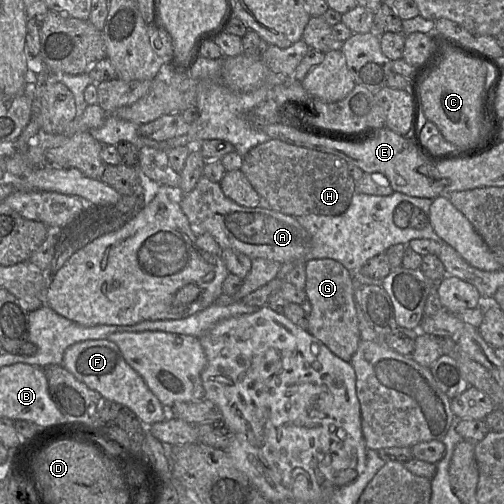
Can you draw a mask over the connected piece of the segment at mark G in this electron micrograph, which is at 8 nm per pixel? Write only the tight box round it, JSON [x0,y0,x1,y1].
[305,258,360,363]

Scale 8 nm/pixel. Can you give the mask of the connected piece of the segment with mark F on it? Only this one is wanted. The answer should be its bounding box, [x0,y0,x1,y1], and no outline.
[62,339,170,426]

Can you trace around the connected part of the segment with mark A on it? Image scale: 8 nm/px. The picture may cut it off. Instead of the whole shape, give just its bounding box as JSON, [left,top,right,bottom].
[181,175,310,264]

